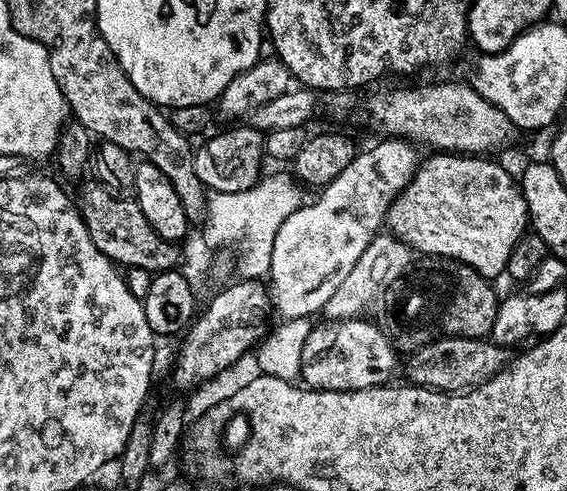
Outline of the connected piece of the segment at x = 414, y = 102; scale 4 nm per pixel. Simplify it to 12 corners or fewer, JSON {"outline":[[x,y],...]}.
{"outline":[[464,82],[372,97],[371,124],[447,153],[509,147],[516,128]]}

